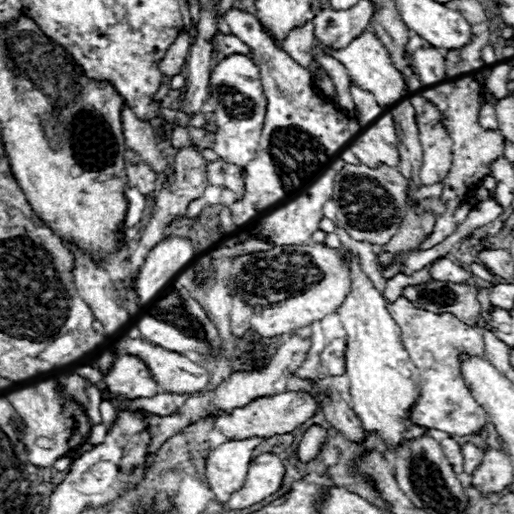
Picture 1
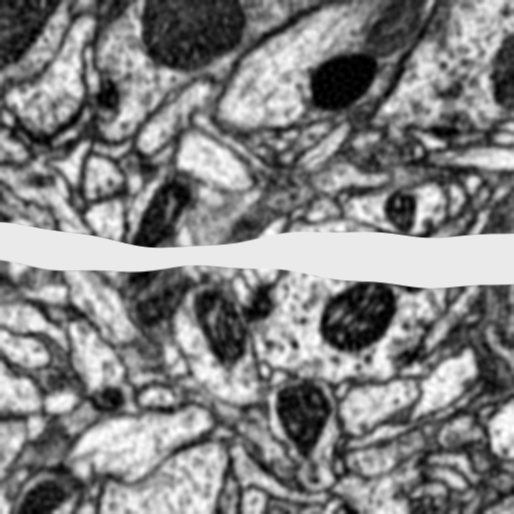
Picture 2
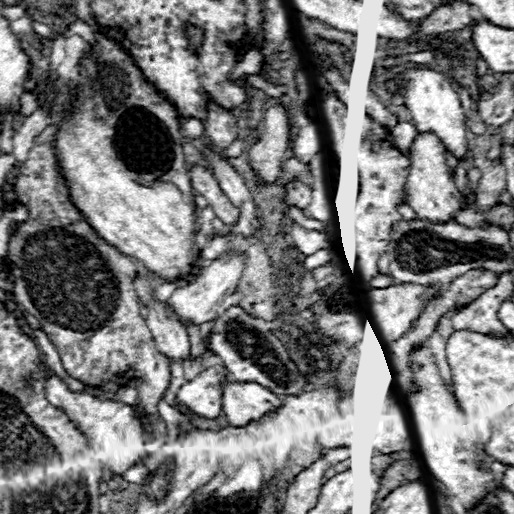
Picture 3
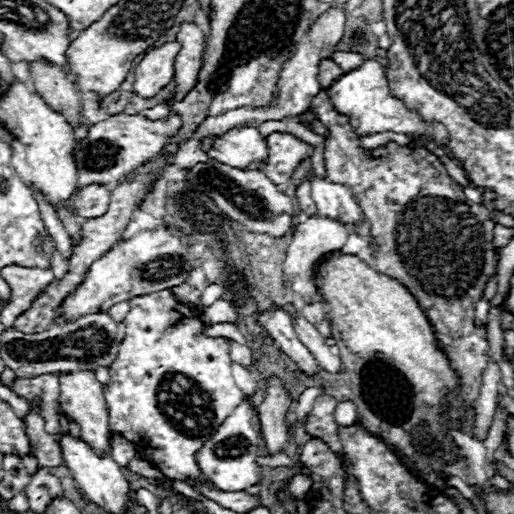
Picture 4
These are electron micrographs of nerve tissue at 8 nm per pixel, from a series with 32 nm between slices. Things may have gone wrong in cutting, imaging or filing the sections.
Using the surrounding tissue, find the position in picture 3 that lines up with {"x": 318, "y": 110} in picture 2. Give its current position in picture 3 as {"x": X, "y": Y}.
{"x": 171, "y": 170}

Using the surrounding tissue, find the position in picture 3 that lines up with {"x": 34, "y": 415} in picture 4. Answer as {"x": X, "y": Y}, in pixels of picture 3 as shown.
{"x": 490, "y": 187}

